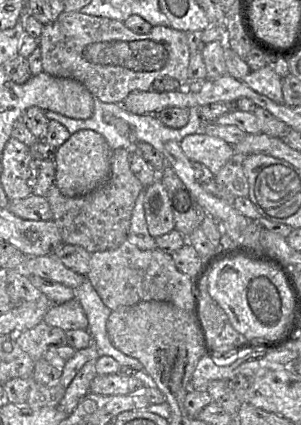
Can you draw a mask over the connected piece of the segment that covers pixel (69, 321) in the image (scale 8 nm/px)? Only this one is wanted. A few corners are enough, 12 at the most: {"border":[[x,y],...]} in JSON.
{"border":[[76,298],[51,305],[43,322],[64,331],[88,330]]}

